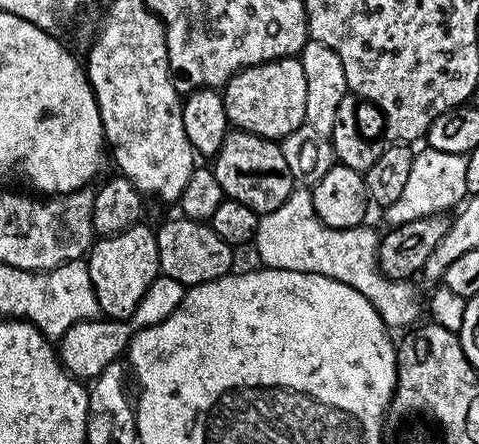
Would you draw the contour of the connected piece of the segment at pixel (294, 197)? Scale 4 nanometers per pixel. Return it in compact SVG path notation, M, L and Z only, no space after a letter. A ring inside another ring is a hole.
M298 187L288 195L288 199L284 199L284 203L280 203L280 207L276 207L276 211L259 216L252 249L258 252L262 260L259 262L265 268L315 273L348 283L348 287L360 291L360 295L364 295L364 299L376 307L387 327L394 331L405 330L419 320L418 312L421 309L423 312L424 301L418 298L418 289L413 280L393 281L382 274L378 266L380 233L368 226L363 223L351 229L328 227L312 207L310 189Z

